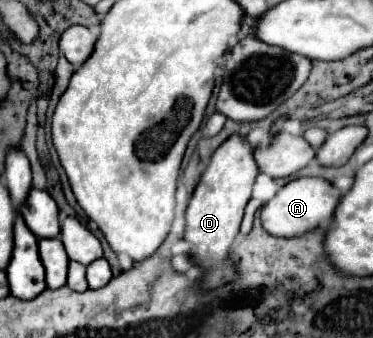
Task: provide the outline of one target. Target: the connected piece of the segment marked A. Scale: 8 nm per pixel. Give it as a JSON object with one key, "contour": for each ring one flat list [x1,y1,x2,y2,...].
{"contour":[[297,178,285,184,261,210,261,224,271,236,281,238,293,238,309,228,317,228,323,222,329,222,333,216,333,210,341,198,341,192,331,186,323,178]]}

